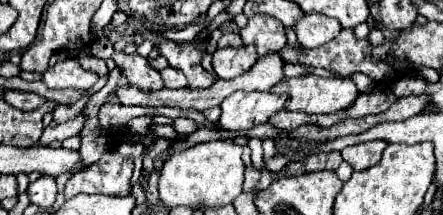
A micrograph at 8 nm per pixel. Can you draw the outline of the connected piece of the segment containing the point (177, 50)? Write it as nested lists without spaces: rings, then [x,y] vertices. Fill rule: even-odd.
[[[164,39],[156,47],[158,47],[160,55],[164,55],[168,59],[170,67],[180,69],[186,75],[188,87],[206,89],[214,83],[214,77],[208,71],[204,71],[204,67],[200,65],[204,51],[194,41],[174,43],[174,41]]]

